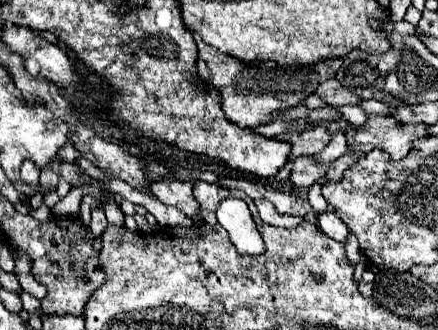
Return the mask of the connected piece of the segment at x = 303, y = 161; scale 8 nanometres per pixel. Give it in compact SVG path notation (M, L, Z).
M298 157L292 161L292 169L290 169L290 181L292 183L316 183L326 171L330 169L330 165L314 165L310 161L310 157Z

